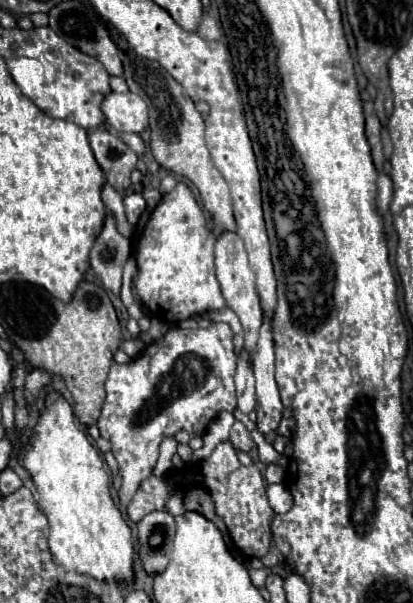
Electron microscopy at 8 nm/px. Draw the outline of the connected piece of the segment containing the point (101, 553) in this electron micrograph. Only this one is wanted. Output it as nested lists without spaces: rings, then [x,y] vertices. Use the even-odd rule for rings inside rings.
[[[51,391],[45,399],[45,409],[29,437],[23,467],[31,473],[39,493],[39,507],[49,521],[49,549],[53,559],[67,571],[91,575],[99,581],[131,577],[133,535],[111,499],[109,469],[79,429],[71,405],[59,391]]]

